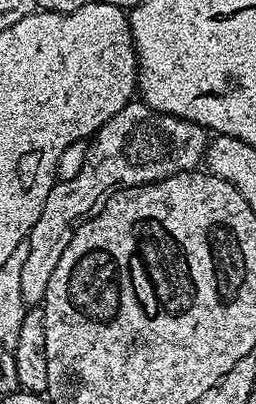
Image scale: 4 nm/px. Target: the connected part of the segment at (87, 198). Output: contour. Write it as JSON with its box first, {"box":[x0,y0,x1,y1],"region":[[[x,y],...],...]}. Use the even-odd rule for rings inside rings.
{"box":[20,101,209,305],"region":[[[133,101],[118,113],[114,113],[114,117],[110,117],[110,121],[106,121],[106,125],[102,125],[91,136],[86,161],[82,161],[82,169],[78,169],[78,174],[70,177],[70,181],[53,183],[50,197],[46,197],[46,205],[42,205],[42,217],[38,217],[34,229],[28,234],[28,252],[20,277],[22,301],[25,305],[43,304],[46,289],[50,286],[50,277],[54,277],[54,269],[58,269],[58,261],[62,261],[62,253],[66,253],[74,233],[88,219],[102,213],[106,201],[110,201],[114,193],[127,187],[141,187],[144,183],[153,183],[183,171],[197,170],[201,166],[209,142],[209,132],[197,123],[179,119],[164,111],[155,111],[153,107],[145,107],[140,101]]]}

